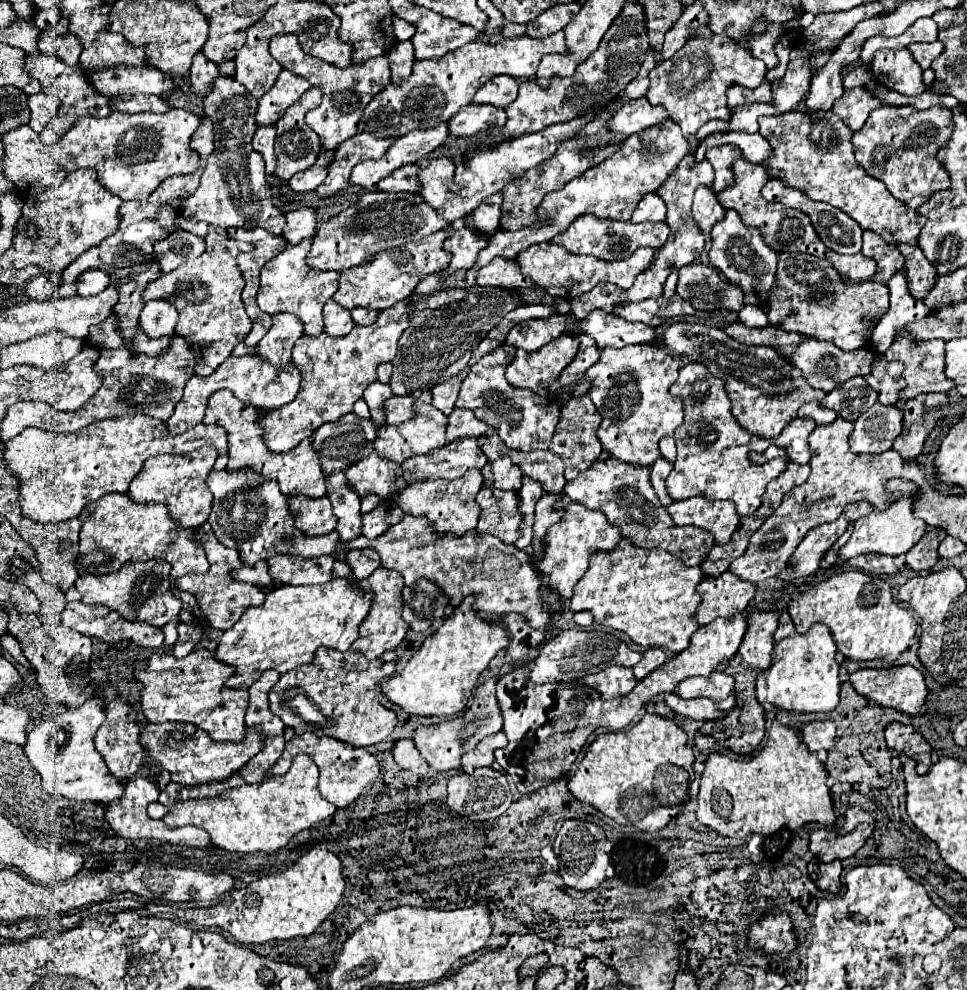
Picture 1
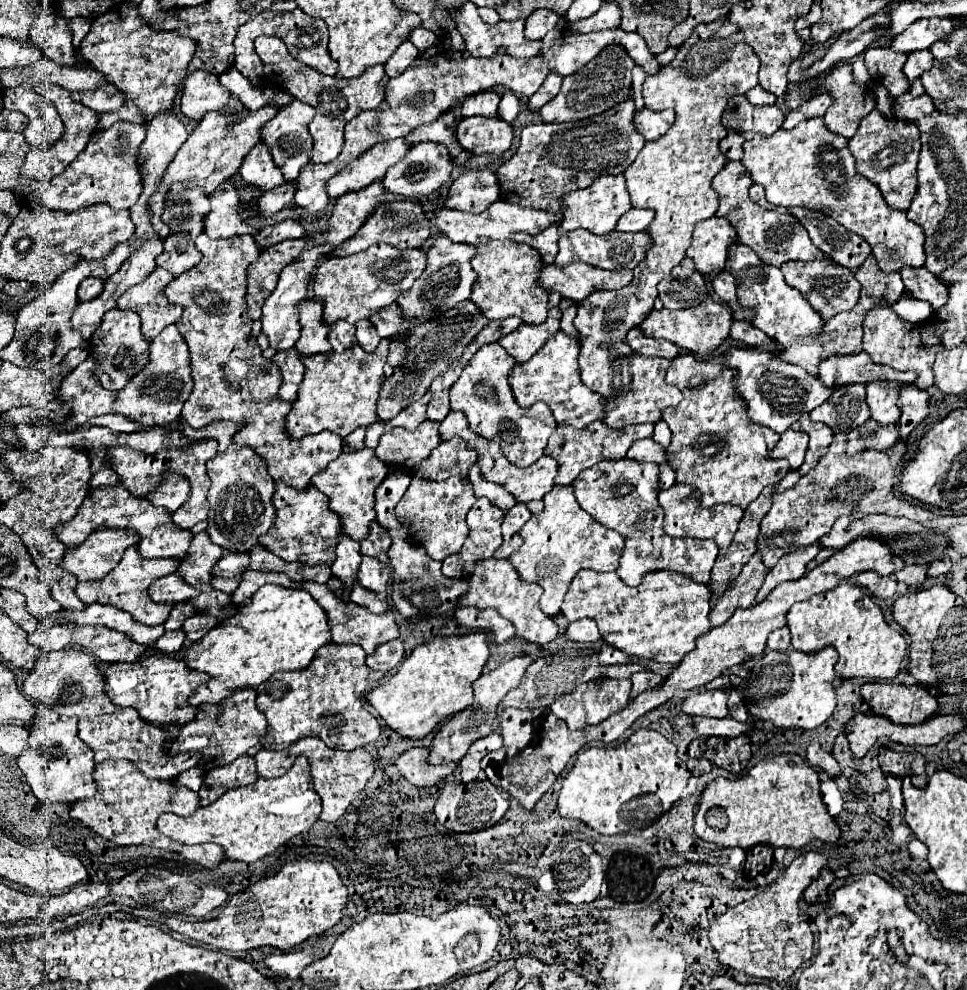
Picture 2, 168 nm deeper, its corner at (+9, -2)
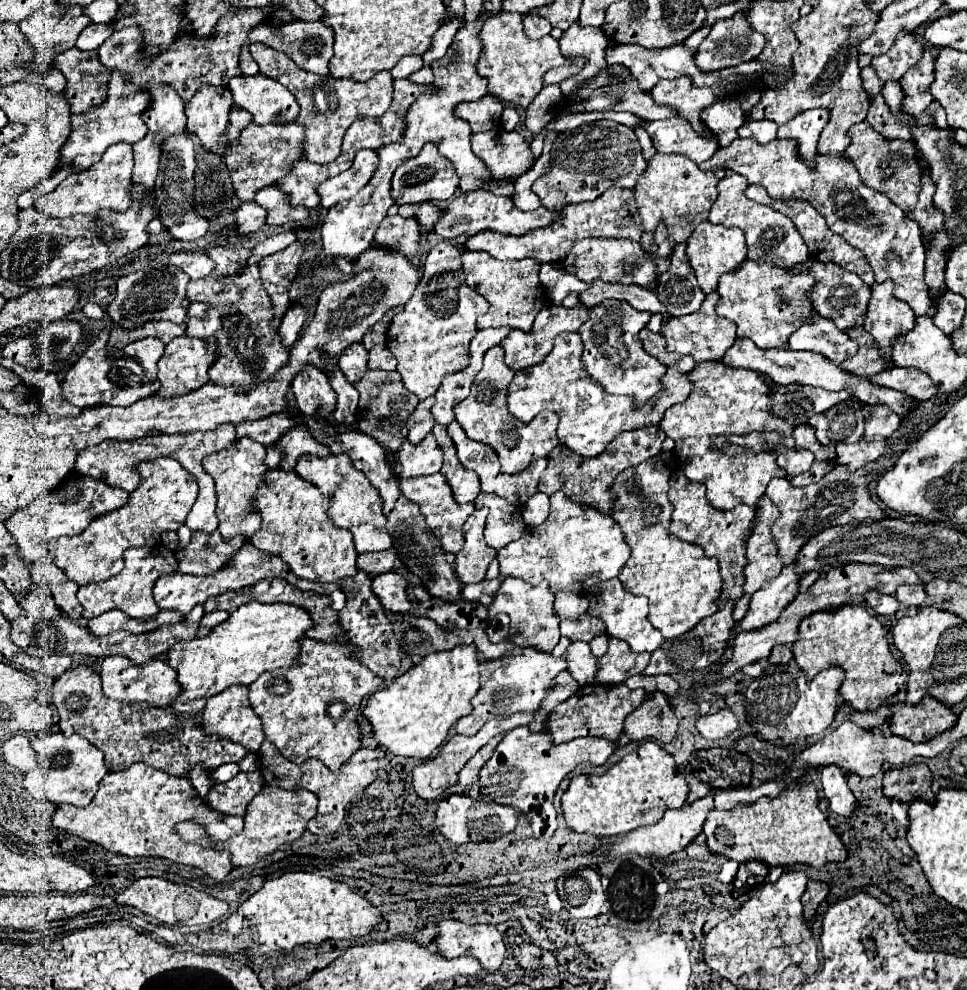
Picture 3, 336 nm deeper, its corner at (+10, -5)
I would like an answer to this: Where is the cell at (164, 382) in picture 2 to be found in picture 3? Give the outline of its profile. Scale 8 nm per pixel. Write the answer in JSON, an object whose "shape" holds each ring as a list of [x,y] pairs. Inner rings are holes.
{"shape":[[[174,337],[166,349],[162,359],[158,361],[158,381],[160,389],[156,397],[180,397],[188,391],[194,391],[208,381],[208,367],[214,361],[214,339],[190,339],[190,337]]]}

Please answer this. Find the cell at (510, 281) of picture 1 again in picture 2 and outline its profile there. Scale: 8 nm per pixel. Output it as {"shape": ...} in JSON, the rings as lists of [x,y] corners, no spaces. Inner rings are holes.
{"shape":[[[495,240],[475,250],[471,258],[473,270],[479,274],[471,300],[489,320],[501,320],[519,316],[525,324],[541,324],[547,318],[547,296],[549,292],[539,284],[541,256],[527,244],[513,240]]]}

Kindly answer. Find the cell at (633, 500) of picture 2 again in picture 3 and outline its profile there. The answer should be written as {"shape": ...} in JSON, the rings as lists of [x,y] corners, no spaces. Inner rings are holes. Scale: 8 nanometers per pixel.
{"shape":[[[650,459],[638,467],[626,469],[610,487],[610,493],[614,495],[612,519],[620,525],[624,539],[632,549],[618,579],[632,595],[648,597],[648,619],[664,639],[680,637],[700,619],[716,613],[716,601],[722,593],[718,559],[706,557],[702,547],[674,539],[666,533],[666,511],[672,511],[672,505],[666,499],[668,479],[668,467]]]}

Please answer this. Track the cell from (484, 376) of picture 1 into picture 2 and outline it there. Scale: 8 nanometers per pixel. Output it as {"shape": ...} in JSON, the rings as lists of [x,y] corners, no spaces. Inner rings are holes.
{"shape":[[[497,342],[483,346],[467,364],[461,378],[451,388],[451,410],[459,410],[467,416],[469,428],[501,446],[501,452],[505,458],[515,466],[531,466],[535,460],[543,456],[543,450],[547,446],[547,440],[551,432],[557,428],[555,418],[551,416],[551,410],[547,404],[537,402],[531,408],[521,408],[511,392],[511,386],[507,382],[507,376],[511,368],[515,366],[515,360],[505,352],[505,348]]]}

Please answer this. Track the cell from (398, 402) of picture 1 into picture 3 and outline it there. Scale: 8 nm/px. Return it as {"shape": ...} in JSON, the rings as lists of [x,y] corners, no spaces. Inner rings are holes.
{"shape":[[[434,397],[426,399],[426,401],[420,401],[416,411],[410,413],[408,421],[406,421],[406,427],[408,427],[408,439],[412,443],[418,443],[420,439],[424,439],[426,433],[432,431],[434,427],[434,419],[430,419],[430,407],[434,405]]]}

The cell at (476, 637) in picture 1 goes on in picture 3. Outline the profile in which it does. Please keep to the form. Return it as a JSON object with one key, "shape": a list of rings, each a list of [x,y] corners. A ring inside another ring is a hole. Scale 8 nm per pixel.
{"shape":[[[474,643],[458,645],[450,651],[434,651],[418,665],[396,677],[390,687],[368,697],[364,715],[374,727],[376,741],[394,755],[428,759],[448,735],[448,729],[464,715],[472,713],[470,699],[480,689],[480,665]]]}

